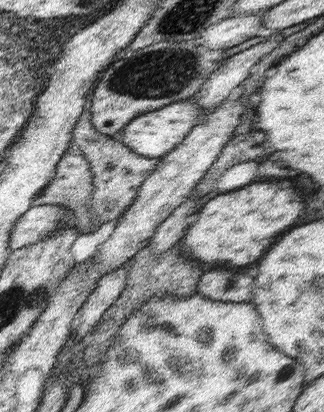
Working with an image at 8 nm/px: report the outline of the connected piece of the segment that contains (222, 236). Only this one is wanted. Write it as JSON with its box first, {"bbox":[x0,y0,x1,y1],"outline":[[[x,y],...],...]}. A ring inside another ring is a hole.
{"bbox":[180,182,304,266],"outline":[[[256,182],[220,194],[200,208],[196,224],[187,228],[180,242],[186,255],[202,264],[208,262],[210,266],[246,266],[258,262],[298,220],[304,210],[304,198],[296,188],[280,188],[276,182]]]}

